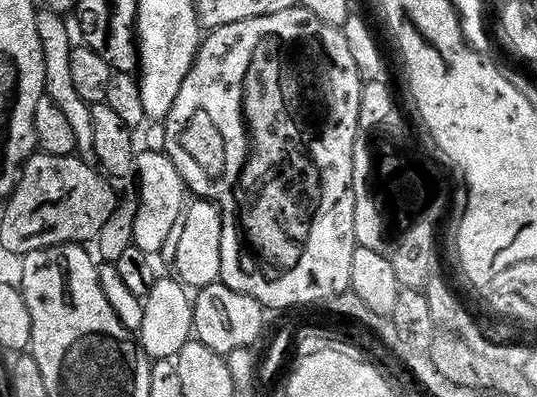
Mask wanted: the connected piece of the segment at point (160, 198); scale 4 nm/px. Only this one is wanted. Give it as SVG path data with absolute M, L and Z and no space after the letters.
M163 150L148 151L139 156L138 176L140 175L140 208L134 221L134 237L132 242L142 253L156 257L159 256L162 245L166 245L166 237L169 236L174 225L181 222L186 210L186 188L184 178L178 173L178 169L172 164L171 159Z

